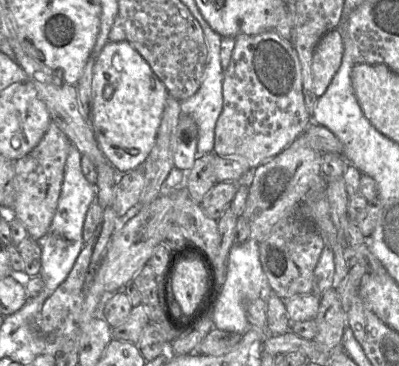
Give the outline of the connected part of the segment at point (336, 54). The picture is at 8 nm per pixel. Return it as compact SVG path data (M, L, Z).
M337 29L328 31L319 40L313 54L312 74L316 96L322 96L338 71L344 54L344 43Z

